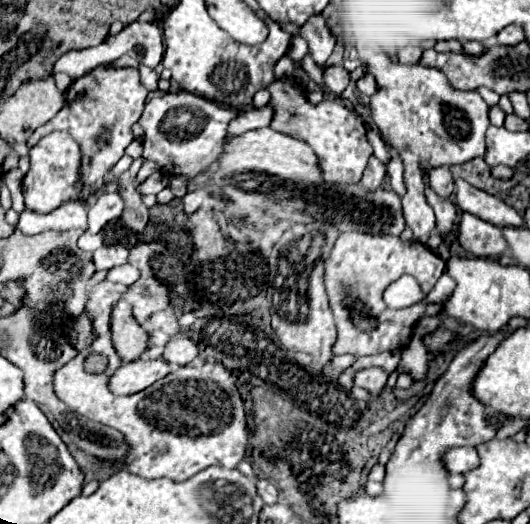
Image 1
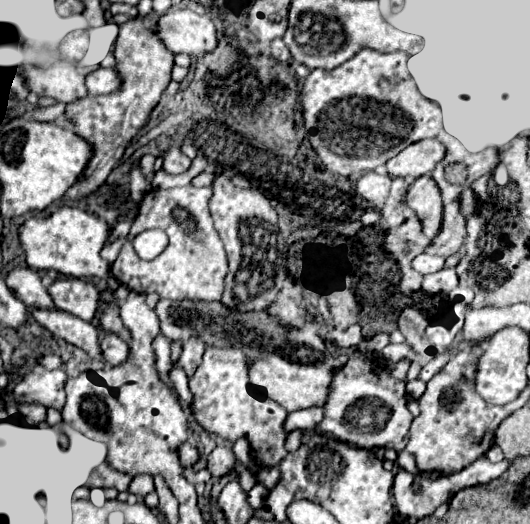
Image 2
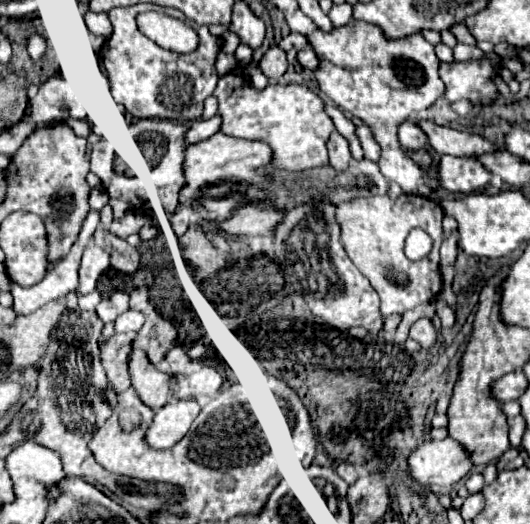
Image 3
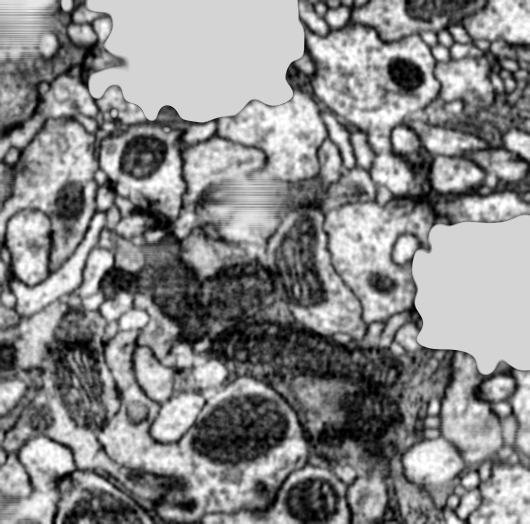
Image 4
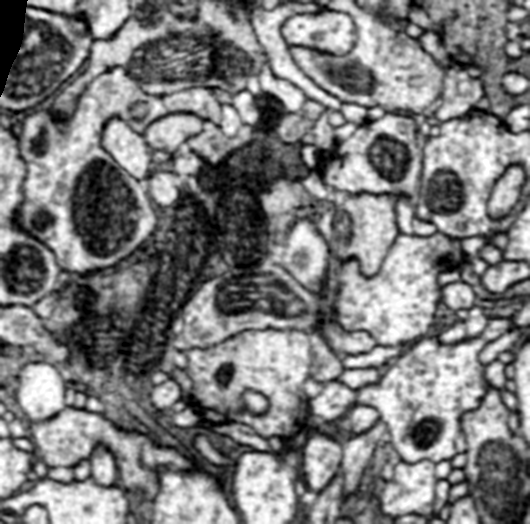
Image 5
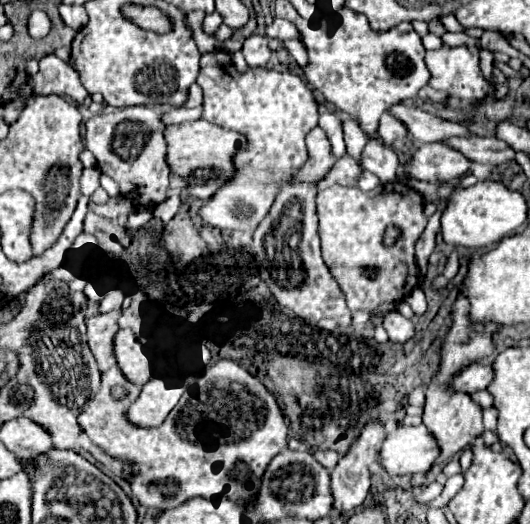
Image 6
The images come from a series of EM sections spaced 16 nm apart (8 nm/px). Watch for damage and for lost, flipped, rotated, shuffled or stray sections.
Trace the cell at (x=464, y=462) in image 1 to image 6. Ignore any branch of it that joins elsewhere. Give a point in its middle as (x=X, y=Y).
(x=477, y=377)

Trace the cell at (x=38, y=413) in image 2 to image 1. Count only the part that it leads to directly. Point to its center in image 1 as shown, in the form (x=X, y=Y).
(x=514, y=123)

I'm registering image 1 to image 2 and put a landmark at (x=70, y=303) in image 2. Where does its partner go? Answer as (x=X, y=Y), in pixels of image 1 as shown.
(x=484, y=230)

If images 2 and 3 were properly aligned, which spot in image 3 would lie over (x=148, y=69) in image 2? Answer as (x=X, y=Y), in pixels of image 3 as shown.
(x=470, y=413)

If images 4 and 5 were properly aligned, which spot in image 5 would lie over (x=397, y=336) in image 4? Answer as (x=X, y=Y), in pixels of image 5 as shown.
(x=170, y=380)

